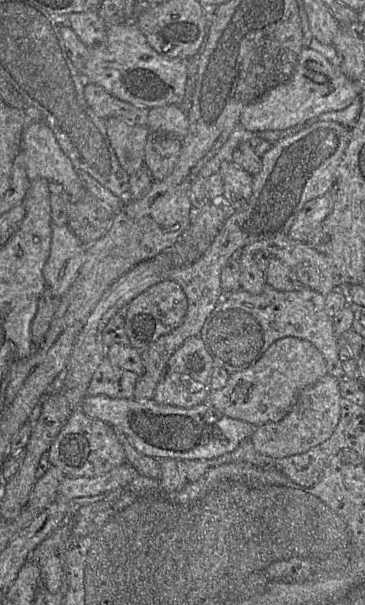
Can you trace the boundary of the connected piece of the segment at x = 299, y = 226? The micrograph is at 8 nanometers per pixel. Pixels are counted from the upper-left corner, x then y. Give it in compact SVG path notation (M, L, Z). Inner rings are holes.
M331 191L306 202L297 214L288 231L288 236L301 242L311 240L314 231L332 211L333 205L334 199Z

